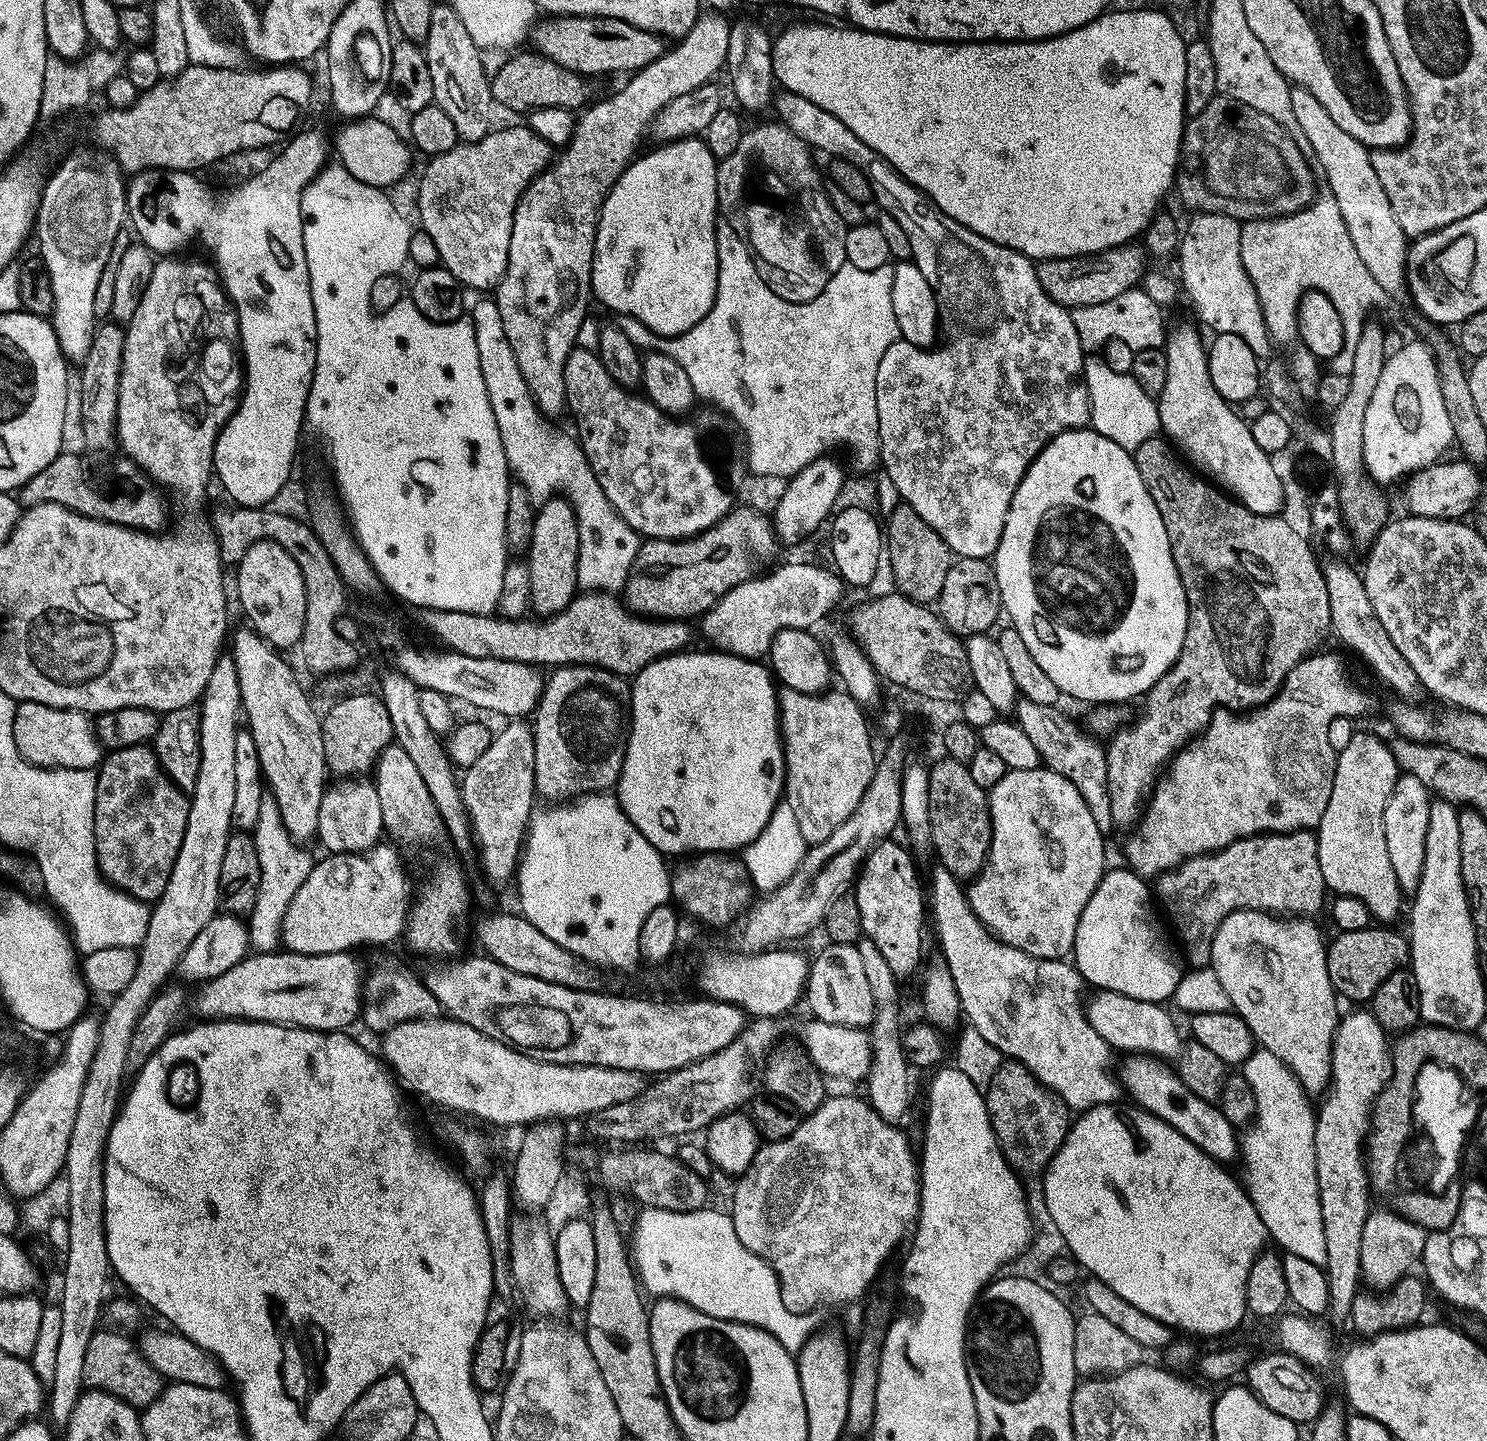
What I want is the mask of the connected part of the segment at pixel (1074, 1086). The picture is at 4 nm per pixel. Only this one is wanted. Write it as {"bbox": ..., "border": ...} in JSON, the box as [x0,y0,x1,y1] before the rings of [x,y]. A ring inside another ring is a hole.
{"bbox":[927,866,1122,1110],"border":[[[936,866],[932,872],[932,888],[927,889],[930,901],[930,920],[936,923],[936,934],[940,938],[942,958],[947,964],[960,998],[963,1019],[986,1042],[990,1042],[1001,1057],[1016,1060],[1026,1066],[1052,1092],[1057,1092],[1062,1102],[1071,1110],[1087,1110],[1099,1104],[1115,1104],[1122,1096],[1122,1084],[1108,1069],[1108,1044],[1090,1026],[1086,1011],[1086,985],[1075,963],[1067,959],[1043,960],[1034,958],[1009,944],[1003,944],[997,936],[974,914],[968,901],[965,885],[956,879],[950,870]]]}

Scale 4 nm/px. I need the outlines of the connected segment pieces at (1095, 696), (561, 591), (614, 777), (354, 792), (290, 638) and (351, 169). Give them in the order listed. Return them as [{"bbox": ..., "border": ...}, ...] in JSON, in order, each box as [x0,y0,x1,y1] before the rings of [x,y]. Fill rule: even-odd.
[{"bbox":[994,427,1188,706],"border":[[[1091,427],[1072,428],[1069,432],[1058,434],[1036,455],[1018,490],[1014,490],[1002,538],[994,553],[994,567],[998,578],[1000,602],[1006,616],[1012,619],[1009,620],[1011,627],[1016,628],[1018,634],[1022,634],[1022,642],[1026,642],[1030,654],[1034,654],[1038,666],[1042,666],[1043,672],[1054,681],[1054,686],[1058,686],[1058,690],[1065,697],[1089,700],[1089,705],[1092,706],[1118,704],[1129,702],[1128,700],[1134,699],[1135,696],[1143,697],[1170,671],[1182,650],[1188,625],[1188,603],[1182,590],[1180,575],[1174,566],[1174,558],[1170,554],[1170,538],[1166,538],[1162,514],[1158,514],[1158,506],[1154,506],[1154,498],[1150,498],[1146,482],[1142,482],[1142,474],[1138,474],[1133,453],[1118,446],[1118,442],[1110,442],[1110,438],[1092,431]]]},{"bbox":[526,495,579,617],"border":[[[554,495],[536,508],[534,534],[526,553],[530,608],[537,617],[558,614],[578,595],[578,558],[579,532],[575,511],[563,495]]]},{"bbox":[531,664,632,802],"border":[[[566,664],[547,677],[540,702],[531,721],[534,742],[534,778],[537,793],[548,802],[564,802],[585,794],[604,794],[620,781],[622,762],[628,745],[628,729],[632,711],[632,689],[625,677],[608,668],[590,664]]]},{"bbox":[315,778,385,853],"border":[[[340,778],[324,790],[322,806],[318,806],[318,826],[315,839],[325,853],[364,852],[381,843],[385,835],[382,806],[378,803],[375,783],[366,778]],[[336,783],[336,784],[332,784]]]},{"bbox":[234,541,309,649],"border":[[[277,541],[254,542],[246,550],[240,563],[235,565],[234,572],[236,572],[236,596],[240,599],[241,610],[248,615],[247,623],[273,648],[295,649],[304,630],[309,627],[309,617],[302,571],[291,554]]]},{"bbox":[334,118,413,190],"border":[[[352,118],[347,121],[348,124],[340,133],[337,134],[336,140],[334,136],[334,156],[338,159],[339,167],[346,169],[350,174],[354,174],[354,178],[358,178],[358,182],[366,182],[366,186],[374,186],[385,190],[391,189],[391,184],[396,184],[408,171],[412,168],[413,149],[410,147],[409,141],[403,135],[399,136],[390,125],[384,120],[376,120],[377,118]]]}]

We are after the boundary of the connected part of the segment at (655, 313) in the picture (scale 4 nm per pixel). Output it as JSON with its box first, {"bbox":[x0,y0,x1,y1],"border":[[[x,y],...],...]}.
{"bbox":[592,138,718,336],"border":[[[700,138],[664,142],[656,146],[653,152],[642,156],[633,159],[625,172],[616,179],[615,186],[605,198],[604,205],[600,207],[600,221],[596,227],[596,245],[592,255],[592,290],[595,299],[600,299],[610,311],[642,322],[642,326],[646,326],[657,336],[681,336],[686,330],[698,326],[698,322],[702,322],[706,314],[710,314],[710,306],[714,306],[714,298],[718,290],[718,254],[716,253],[718,211],[715,194],[715,174],[718,161],[710,154],[710,150]]]}

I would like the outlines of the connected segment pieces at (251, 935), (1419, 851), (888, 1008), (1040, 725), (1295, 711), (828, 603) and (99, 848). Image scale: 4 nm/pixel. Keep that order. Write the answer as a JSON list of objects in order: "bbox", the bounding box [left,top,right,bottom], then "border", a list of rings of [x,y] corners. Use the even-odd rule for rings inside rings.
[{"bbox":[247,802,314,952],"border":[[[266,802],[260,808],[260,818],[254,829],[258,864],[261,867],[260,889],[257,900],[247,917],[248,942],[256,952],[275,952],[281,947],[280,923],[286,914],[286,906],[290,906],[290,898],[298,894],[298,886],[306,882],[306,874],[310,874],[314,856],[307,852],[307,847],[293,840],[292,835],[280,820],[280,812],[275,803]]]},{"bbox":[1384,774,1432,893],"border":[[[1401,774],[1394,782],[1394,790],[1386,802],[1384,829],[1386,830],[1386,850],[1390,850],[1390,866],[1398,878],[1401,893],[1415,893],[1422,874],[1422,858],[1426,856],[1426,826],[1430,826],[1430,806],[1432,800],[1426,785],[1418,778]]]},{"bbox":[855,938,913,1125],"border":[[[861,938],[855,943],[858,955],[862,957],[862,967],[866,970],[866,982],[870,982],[870,990],[876,999],[876,1017],[870,1025],[870,1039],[872,1042],[872,1061],[866,1077],[868,1092],[866,1099],[872,1109],[886,1122],[894,1125],[901,1123],[900,1119],[908,1112],[912,1104],[912,1075],[913,1069],[908,1062],[908,1055],[904,1052],[902,1027],[900,1028],[900,1004],[896,1001],[896,984],[898,977],[894,970],[890,970],[886,958],[874,942]]]},{"bbox":[1014,698,1113,834],"border":[[[1023,698],[1017,699],[1014,709],[1015,721],[1022,730],[1026,730],[1026,738],[1034,742],[1040,754],[1043,767],[1062,774],[1082,794],[1086,807],[1094,822],[1098,822],[1098,830],[1108,834],[1113,831],[1112,814],[1110,808],[1110,790],[1108,789],[1108,775],[1106,774],[1106,748],[1097,737],[1080,728],[1056,706],[1038,706],[1038,702],[1030,702]]]},{"bbox":[1124,651,1368,878],"border":[[[1317,651],[1298,662],[1276,697],[1259,708],[1239,714],[1218,710],[1203,732],[1189,740],[1169,760],[1124,850],[1128,855],[1127,867],[1142,877],[1159,878],[1177,868],[1183,860],[1219,852],[1247,836],[1319,828],[1330,802],[1330,790],[1334,790],[1338,755],[1334,746],[1330,746],[1330,722],[1343,716],[1359,718],[1368,708],[1367,694],[1352,685],[1343,662],[1334,653],[1324,651]]]},{"bbox":[698,564,844,661],"border":[[[784,564],[765,576],[756,574],[734,586],[734,590],[704,613],[698,632],[712,643],[709,645],[717,652],[759,661],[771,653],[776,633],[787,628],[815,629],[815,624],[827,618],[844,591],[844,581],[831,569],[819,568],[816,564]]]},{"bbox":[94,744,192,902],"border":[[[148,744],[113,748],[95,769],[96,801],[94,802],[94,842],[100,874],[109,884],[130,894],[135,900],[155,902],[170,882],[170,870],[182,850],[186,820],[192,805],[189,793],[179,788],[164,772],[159,759]]]}]

